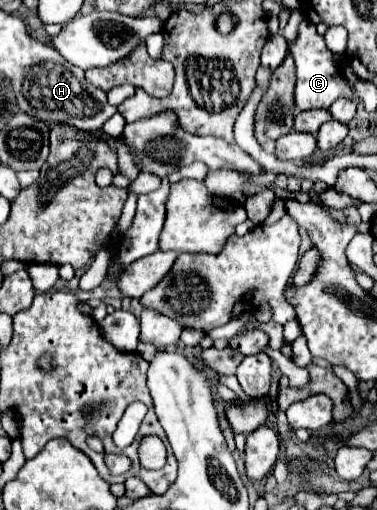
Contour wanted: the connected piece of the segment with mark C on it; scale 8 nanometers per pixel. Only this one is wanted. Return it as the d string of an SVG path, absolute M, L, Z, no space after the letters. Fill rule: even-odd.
M303 17L299 29L297 29L297 39L289 45L289 53L295 59L297 65L297 87L295 87L295 105L299 111L305 109L315 109L315 107L329 107L335 99L339 97L349 97L353 99L351 87L345 85L341 69L331 61L331 51L327 49L323 37L315 31L315 25Z

